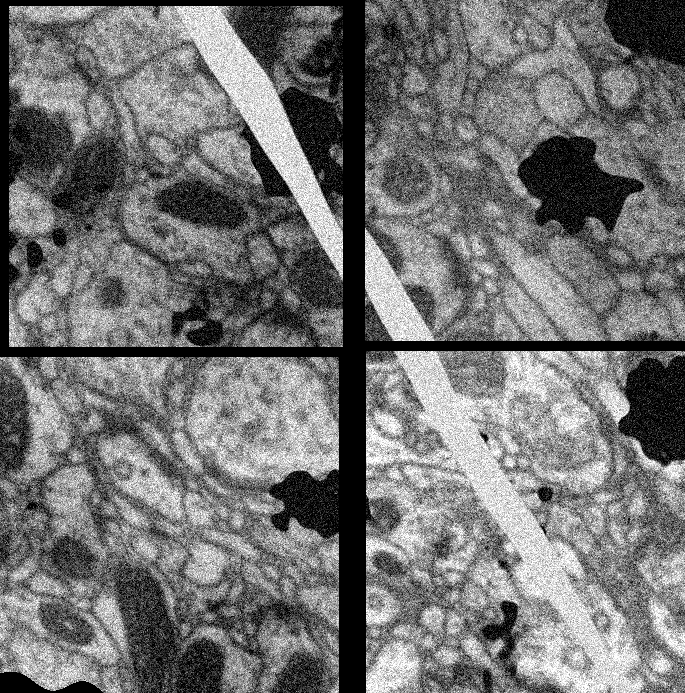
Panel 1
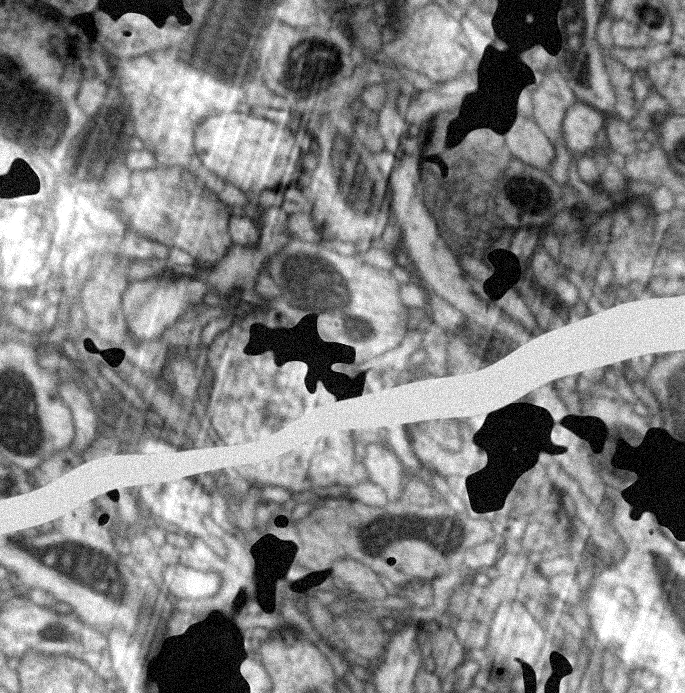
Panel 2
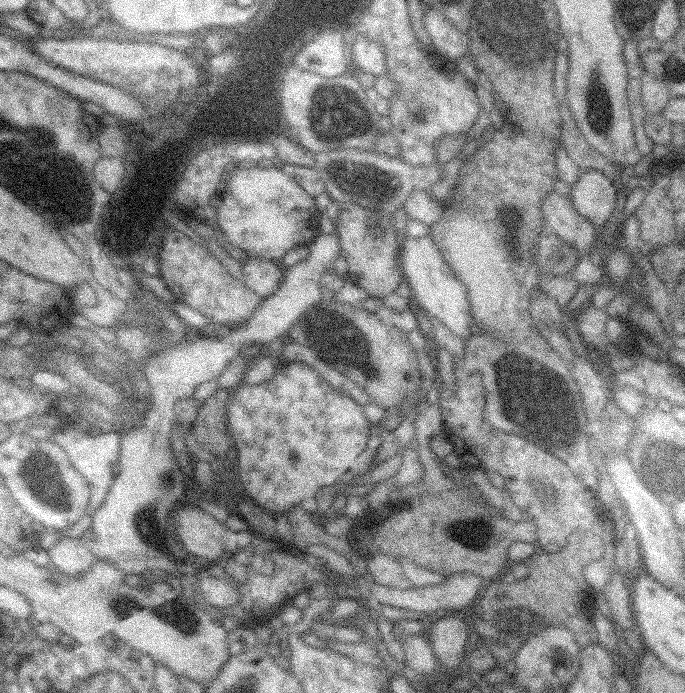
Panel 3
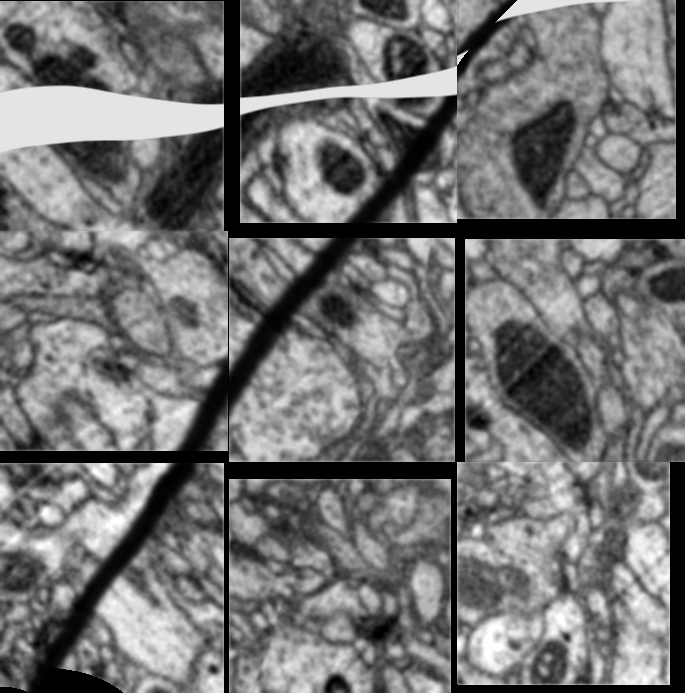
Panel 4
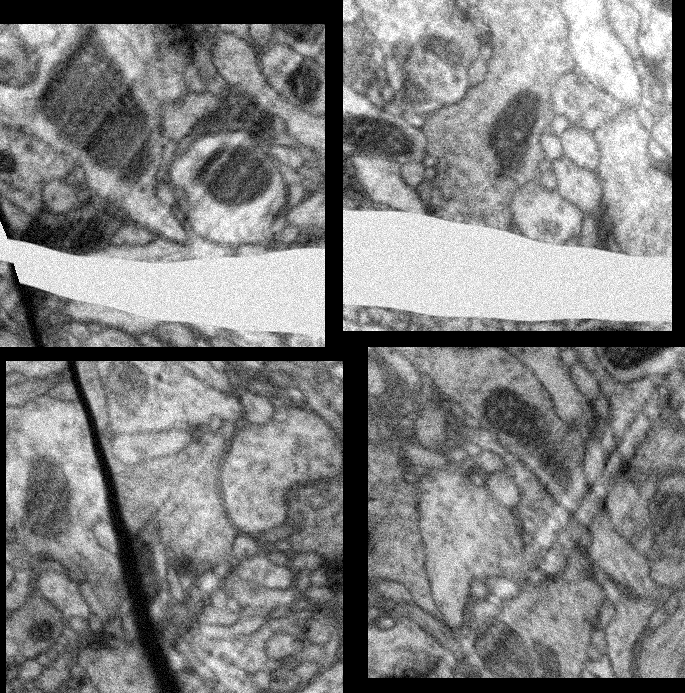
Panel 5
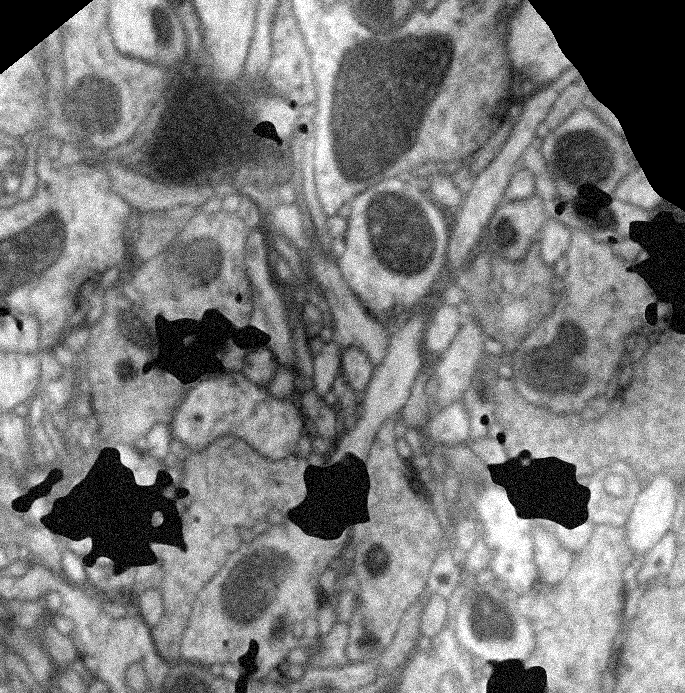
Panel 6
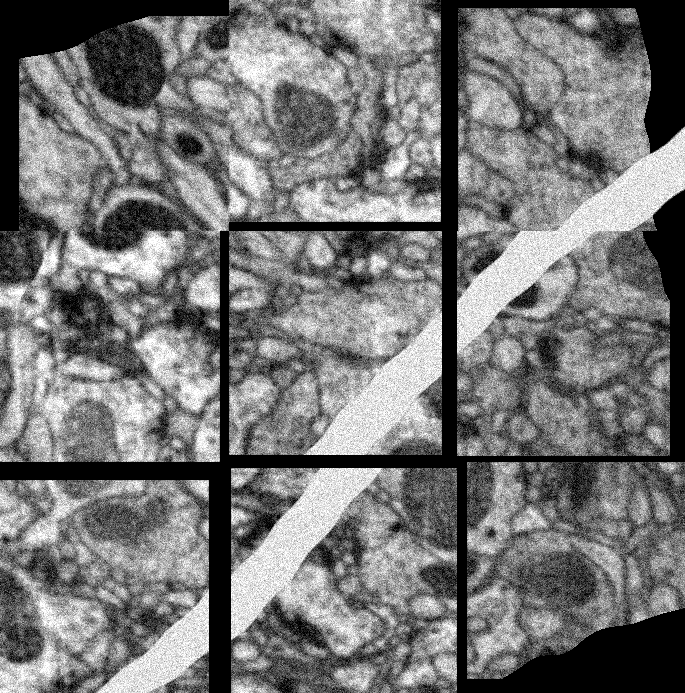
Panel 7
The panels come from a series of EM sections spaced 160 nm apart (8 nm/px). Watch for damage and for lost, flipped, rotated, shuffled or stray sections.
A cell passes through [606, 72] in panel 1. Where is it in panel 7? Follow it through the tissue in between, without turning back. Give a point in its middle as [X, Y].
[469, 173]

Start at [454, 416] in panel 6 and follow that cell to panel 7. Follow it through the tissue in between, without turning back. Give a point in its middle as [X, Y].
[321, 255]

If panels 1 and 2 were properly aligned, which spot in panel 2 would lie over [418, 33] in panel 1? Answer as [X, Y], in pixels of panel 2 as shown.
[370, 58]

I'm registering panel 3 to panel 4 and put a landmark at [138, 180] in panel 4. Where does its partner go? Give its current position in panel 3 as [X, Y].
[92, 210]

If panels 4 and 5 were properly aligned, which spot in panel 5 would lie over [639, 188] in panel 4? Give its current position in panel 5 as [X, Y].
[609, 182]

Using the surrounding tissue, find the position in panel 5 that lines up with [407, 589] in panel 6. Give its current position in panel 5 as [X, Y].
[543, 399]

